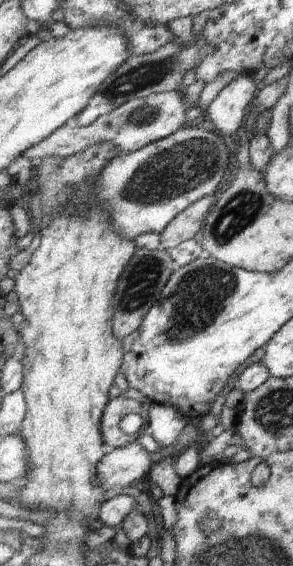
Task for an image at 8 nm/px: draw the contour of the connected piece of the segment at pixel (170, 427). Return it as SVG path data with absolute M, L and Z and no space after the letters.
M151 403L148 411L149 434L155 438L160 446L174 446L177 438L181 436L183 428L189 424L188 418L171 405Z

